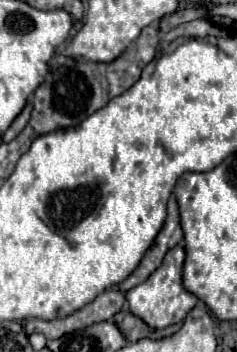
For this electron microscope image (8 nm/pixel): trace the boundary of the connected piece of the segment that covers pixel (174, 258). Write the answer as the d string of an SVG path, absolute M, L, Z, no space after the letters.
M176 245L166 253L162 265L144 283L132 287L126 293L130 313L138 315L144 323L148 323L154 329L164 329L168 325L180 323L188 315L188 311L198 303L198 299L192 293L188 293L182 285L182 265L184 265L184 249Z

